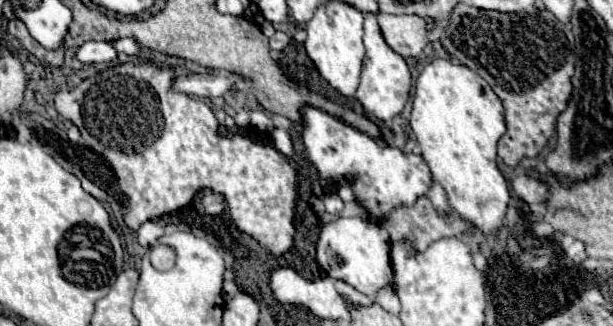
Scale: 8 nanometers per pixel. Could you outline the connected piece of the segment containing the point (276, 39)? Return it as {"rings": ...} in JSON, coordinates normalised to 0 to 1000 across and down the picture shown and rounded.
{"rings":[[[452,95],[439,117],[440,144],[445,156],[460,156],[475,129],[475,117],[463,98]]]}

